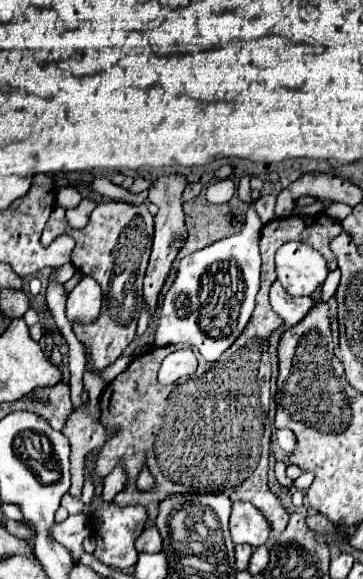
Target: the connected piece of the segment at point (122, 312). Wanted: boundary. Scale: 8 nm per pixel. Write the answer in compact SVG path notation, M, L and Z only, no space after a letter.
M123 201L99 203L89 223L83 229L73 229L65 219L65 209L55 207L41 235L41 243L47 247L53 237L71 235L75 239L75 249L71 253L71 263L85 275L93 277L103 293L105 305L101 309L101 317L93 325L75 325L73 331L77 339L83 343L89 355L89 369L93 373L101 373L105 367L115 363L125 347L135 337L137 317L143 305L143 275L147 269L147 259L153 243L153 217L147 211L147 203L131 205Z

